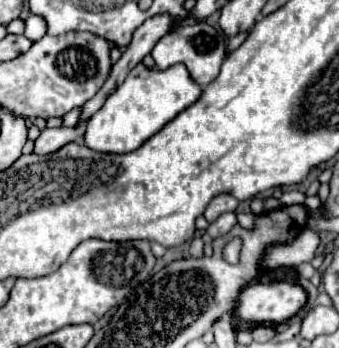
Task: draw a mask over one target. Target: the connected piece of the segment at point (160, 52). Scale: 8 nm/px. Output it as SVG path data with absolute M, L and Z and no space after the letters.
M195 21L195 23L181 23L173 31L169 31L151 51L151 57L155 59L155 65L159 69L167 69L175 63L183 63L189 69L189 75L195 83L201 87L209 85L217 75L219 75L219 65L225 59L225 35L205 21Z

